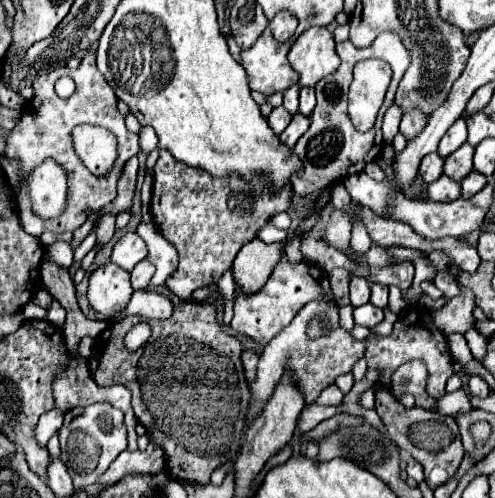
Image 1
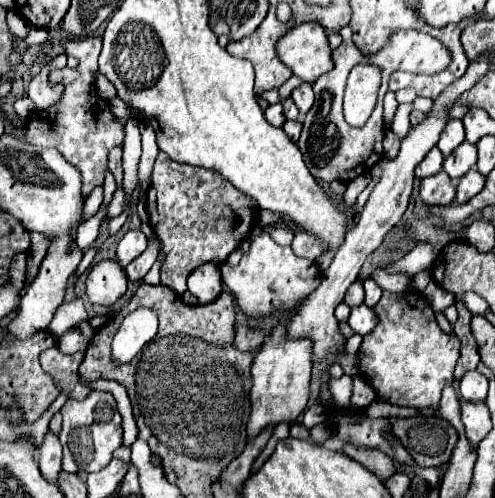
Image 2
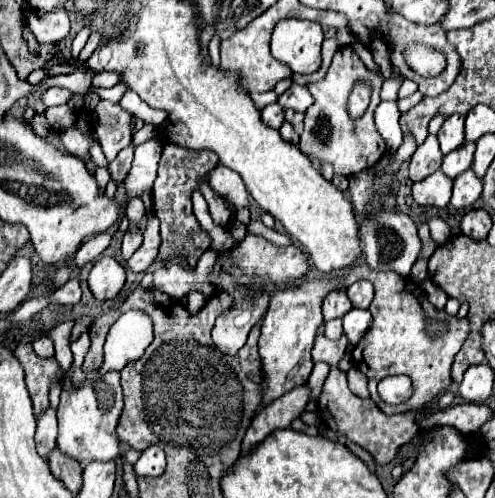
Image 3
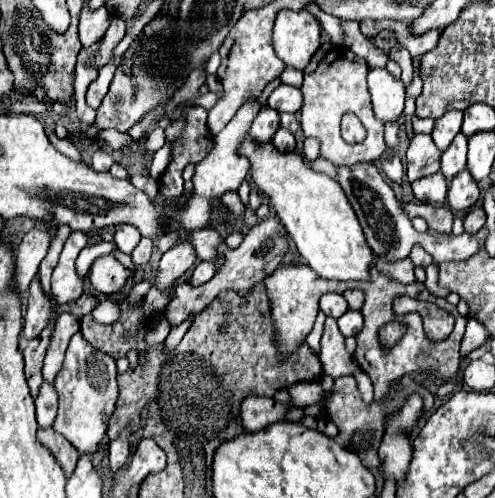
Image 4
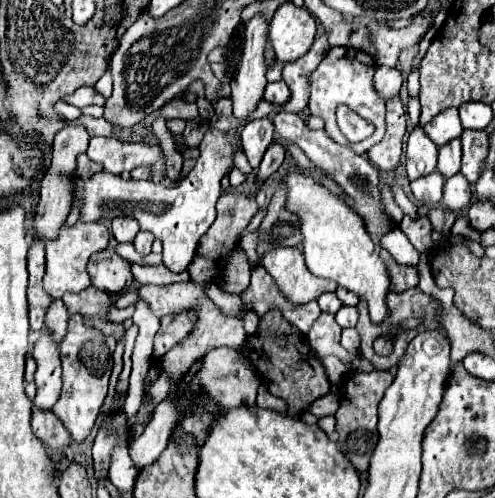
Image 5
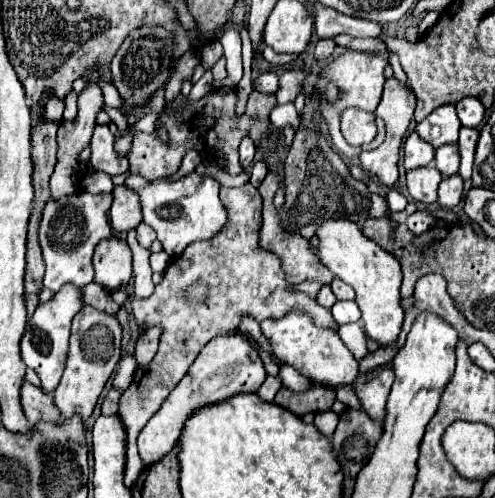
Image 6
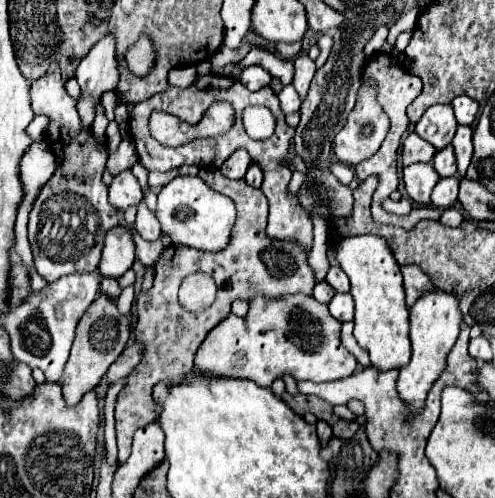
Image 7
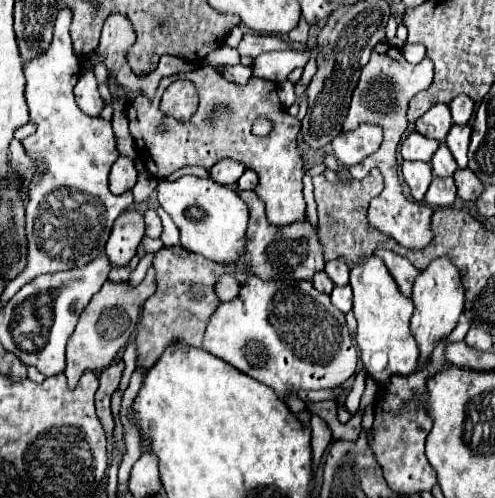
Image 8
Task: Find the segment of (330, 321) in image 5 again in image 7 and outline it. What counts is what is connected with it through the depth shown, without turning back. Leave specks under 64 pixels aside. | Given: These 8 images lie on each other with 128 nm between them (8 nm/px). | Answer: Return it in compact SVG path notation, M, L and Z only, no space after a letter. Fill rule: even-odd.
M200 168L198 176L204 178L212 190L228 196L236 204L236 224L232 228L228 246L220 252L202 252L178 244L168 246L154 266L154 286L148 292L140 292L136 296L138 320L134 326L134 334L136 340L144 344L144 360L132 370L132 374L128 376L128 384L116 400L116 436L120 464L124 464L130 456L132 434L138 428L154 422L162 412L160 404L156 404L152 396L152 388L160 382L174 386L184 380L184 376L192 370L192 362L202 340L218 322L222 322L230 314L230 306L234 300L250 302L254 296L276 300L298 292L312 296L312 288L316 284L308 258L304 256L304 252L300 252L300 248L292 248L292 244L280 244L278 240L268 240L264 232L268 202L262 190L248 186L244 180L230 180L222 176L216 168ZM192 272L208 272L218 286L218 296L214 304L202 312L188 312L178 304L178 286Z

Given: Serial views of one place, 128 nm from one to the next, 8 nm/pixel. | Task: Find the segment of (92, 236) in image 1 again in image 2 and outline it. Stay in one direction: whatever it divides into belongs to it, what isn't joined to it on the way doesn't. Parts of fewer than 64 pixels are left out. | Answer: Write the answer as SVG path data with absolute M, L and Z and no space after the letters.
M108 172L106 174L106 182L104 182L104 202L102 202L102 208L106 208L114 196L114 190L116 190L116 182L114 182L114 176Z

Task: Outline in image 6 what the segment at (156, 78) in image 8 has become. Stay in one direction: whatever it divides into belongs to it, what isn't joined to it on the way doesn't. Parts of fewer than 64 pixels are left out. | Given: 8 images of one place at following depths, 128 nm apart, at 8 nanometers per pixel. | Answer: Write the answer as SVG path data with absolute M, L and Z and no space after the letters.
M90 70L86 76L88 80L88 88L78 96L78 116L76 120L72 122L64 122L60 128L58 128L58 136L56 136L56 142L58 142L58 162L56 162L56 168L50 176L50 198L52 200L60 200L64 196L70 196L74 194L74 190L80 186L80 168L78 168L78 156L84 148L90 146L90 138L92 138L92 132L94 132L94 126L96 126L96 114L98 110L102 108L104 100L102 100L102 92L100 88L94 84L100 76Z

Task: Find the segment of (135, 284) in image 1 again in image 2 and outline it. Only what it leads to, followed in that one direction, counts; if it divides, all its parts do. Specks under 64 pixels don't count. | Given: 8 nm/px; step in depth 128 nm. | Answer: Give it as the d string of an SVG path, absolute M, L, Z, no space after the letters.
M148 246L146 252L142 252L136 260L132 260L132 262L126 266L128 278L130 278L132 282L140 282L140 280L148 274L148 270L152 268L154 260L156 260L156 248Z

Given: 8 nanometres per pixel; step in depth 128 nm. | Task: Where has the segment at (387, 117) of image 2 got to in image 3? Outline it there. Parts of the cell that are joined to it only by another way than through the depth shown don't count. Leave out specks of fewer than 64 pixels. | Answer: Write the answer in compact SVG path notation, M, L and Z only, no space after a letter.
M386 80L382 86L382 100L398 100L398 88L400 88L400 80Z

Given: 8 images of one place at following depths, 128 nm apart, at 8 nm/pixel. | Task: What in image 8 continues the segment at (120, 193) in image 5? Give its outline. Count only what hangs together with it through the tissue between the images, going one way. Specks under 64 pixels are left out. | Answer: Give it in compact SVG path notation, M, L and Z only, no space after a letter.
M182 176L174 182L160 182L158 184L158 202L162 208L170 214L174 224L180 230L180 244L188 248L190 252L198 252L210 260L216 260L220 264L234 262L236 256L244 250L244 232L248 226L248 206L228 188L222 184L216 184L212 178L196 178L196 176Z

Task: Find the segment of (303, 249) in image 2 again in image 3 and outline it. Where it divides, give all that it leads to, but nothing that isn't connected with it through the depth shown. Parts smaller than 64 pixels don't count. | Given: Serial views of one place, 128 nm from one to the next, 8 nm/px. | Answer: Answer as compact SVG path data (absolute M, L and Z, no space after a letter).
M264 230L264 236L274 242L276 246L290 246L292 238L286 232L274 232L274 230Z

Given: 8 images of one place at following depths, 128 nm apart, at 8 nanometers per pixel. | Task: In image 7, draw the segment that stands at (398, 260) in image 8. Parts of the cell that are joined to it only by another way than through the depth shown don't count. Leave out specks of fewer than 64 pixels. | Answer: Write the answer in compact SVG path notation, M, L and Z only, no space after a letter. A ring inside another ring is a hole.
M414 264L402 266L402 274L404 274L404 290L406 290L406 306L408 308L412 308L414 302L424 292L432 292L434 290L434 284L430 282L430 278L420 268L416 268ZM424 288L428 288L428 290L424 290Z

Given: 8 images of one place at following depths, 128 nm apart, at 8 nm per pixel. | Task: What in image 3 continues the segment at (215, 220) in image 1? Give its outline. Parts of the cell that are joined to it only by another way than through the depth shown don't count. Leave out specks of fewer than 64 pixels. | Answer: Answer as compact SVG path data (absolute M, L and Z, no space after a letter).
M166 144L162 150L162 160L158 168L158 178L152 188L152 208L156 218L160 220L160 252L158 262L166 262L172 256L184 256L188 268L194 268L202 252L210 250L212 238L206 230L200 228L194 212L192 212L192 192L198 190L198 182L208 182L208 174L218 166L214 152L188 152L186 148L176 148L174 144Z

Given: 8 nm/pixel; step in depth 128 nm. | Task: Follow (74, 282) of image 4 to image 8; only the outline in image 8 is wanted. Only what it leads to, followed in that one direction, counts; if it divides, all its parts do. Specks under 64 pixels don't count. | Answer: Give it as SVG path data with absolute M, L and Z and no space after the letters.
M60 10L56 24L54 24L54 40L48 52L36 60L30 60L24 64L24 74L26 74L26 100L28 100L28 110L30 110L30 122L38 126L36 134L28 136L22 144L28 150L28 154L36 160L44 160L48 166L46 174L40 174L32 180L30 184L30 202L26 206L26 240L28 240L28 264L22 274L18 274L8 288L4 290L4 304L32 278L40 274L52 274L60 270L72 270L78 266L84 266L92 262L96 256L104 252L110 228L114 220L128 208L132 206L132 192L126 192L124 196L112 196L108 190L108 174L112 162L118 158L116 150L116 138L112 132L112 124L102 120L102 118L90 118L86 116L72 94L72 88L76 86L76 80L81 75L81 62L74 56L72 50L72 40L68 32L70 24L70 14L68 10Z

